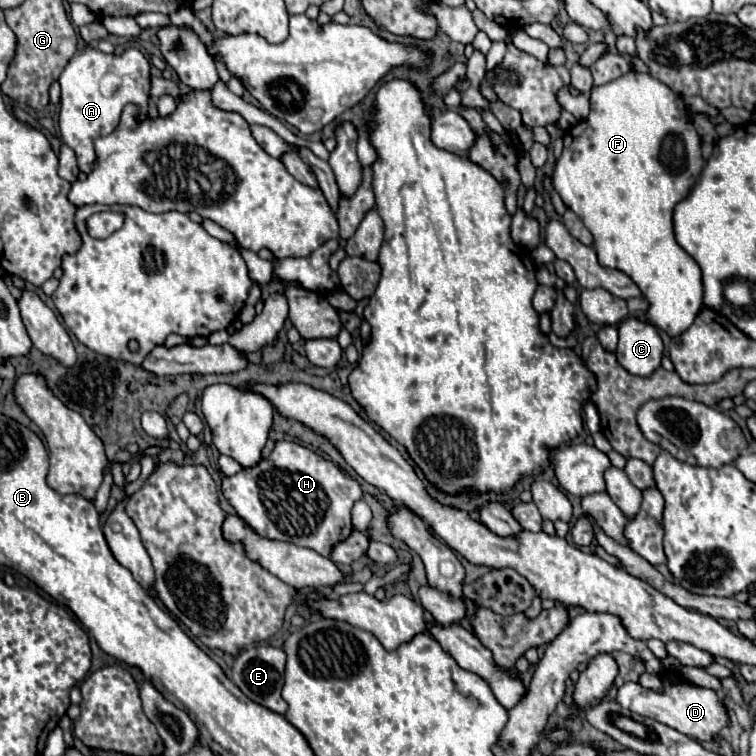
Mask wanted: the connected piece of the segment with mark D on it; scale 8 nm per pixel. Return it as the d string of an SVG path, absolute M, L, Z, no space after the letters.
M626 682L618 688L616 702L622 708L628 708L632 712L638 712L640 716L662 722L686 736L696 738L696 740L710 740L728 724L728 716L726 716L722 698L714 690L700 688L700 686L688 686L688 684L678 684L678 686L664 684L664 690L666 690L664 694L658 694L636 682Z

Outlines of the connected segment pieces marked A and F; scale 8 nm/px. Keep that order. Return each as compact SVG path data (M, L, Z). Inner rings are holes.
M92 46L78 50L62 70L60 78L62 88L62 102L60 102L60 136L66 146L76 152L78 168L84 174L92 172L96 164L96 148L94 140L100 136L112 134L118 124L126 104L134 104L138 108L136 120L146 120L148 114L148 100L150 100L150 62L138 48L126 48L120 56L104 54ZM108 74L116 74L120 78L118 88L112 94L102 90L102 80Z
M628 72L618 80L592 88L590 116L578 122L563 135L564 148L556 162L552 184L562 202L580 216L590 232L594 232L594 248L598 262L628 274L648 302L646 322L664 330L668 336L682 334L692 326L702 308L702 276L690 254L686 254L674 238L672 206L688 196L698 182L704 158L700 136L690 120L688 108L680 94L672 92L650 74Z

